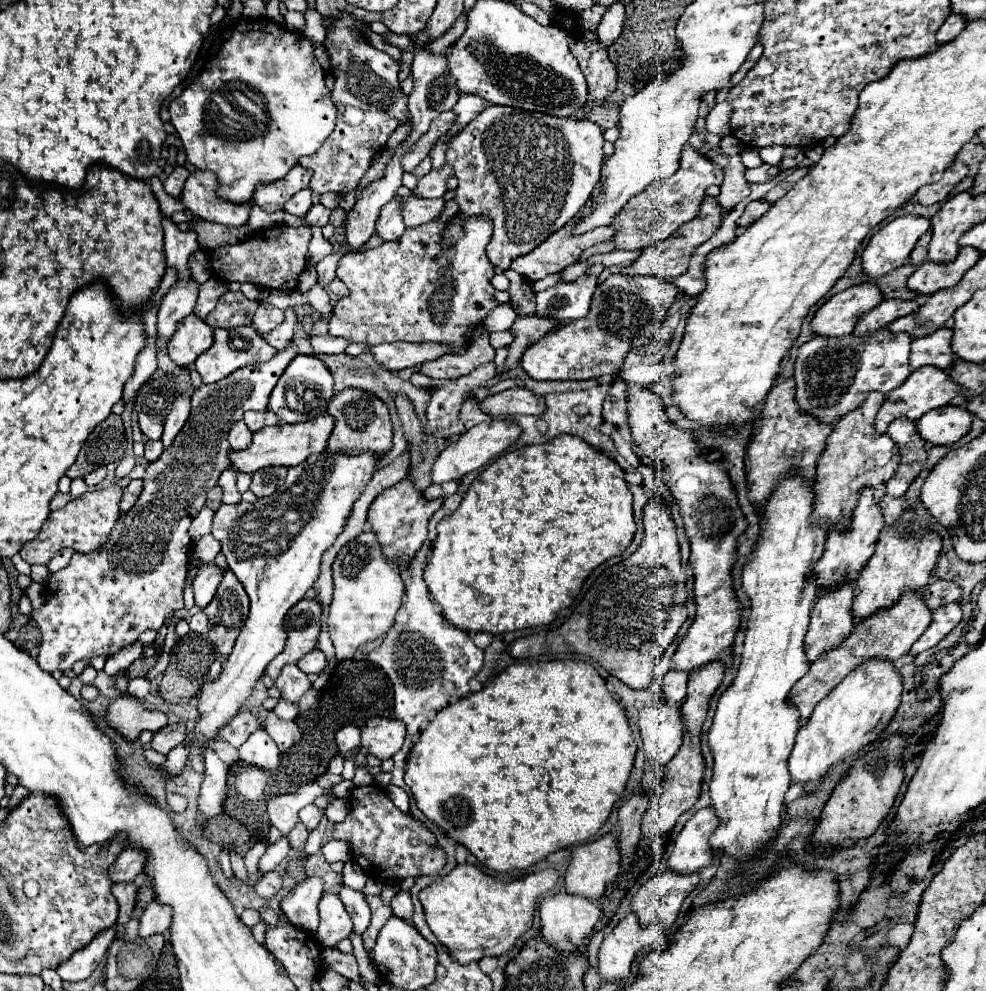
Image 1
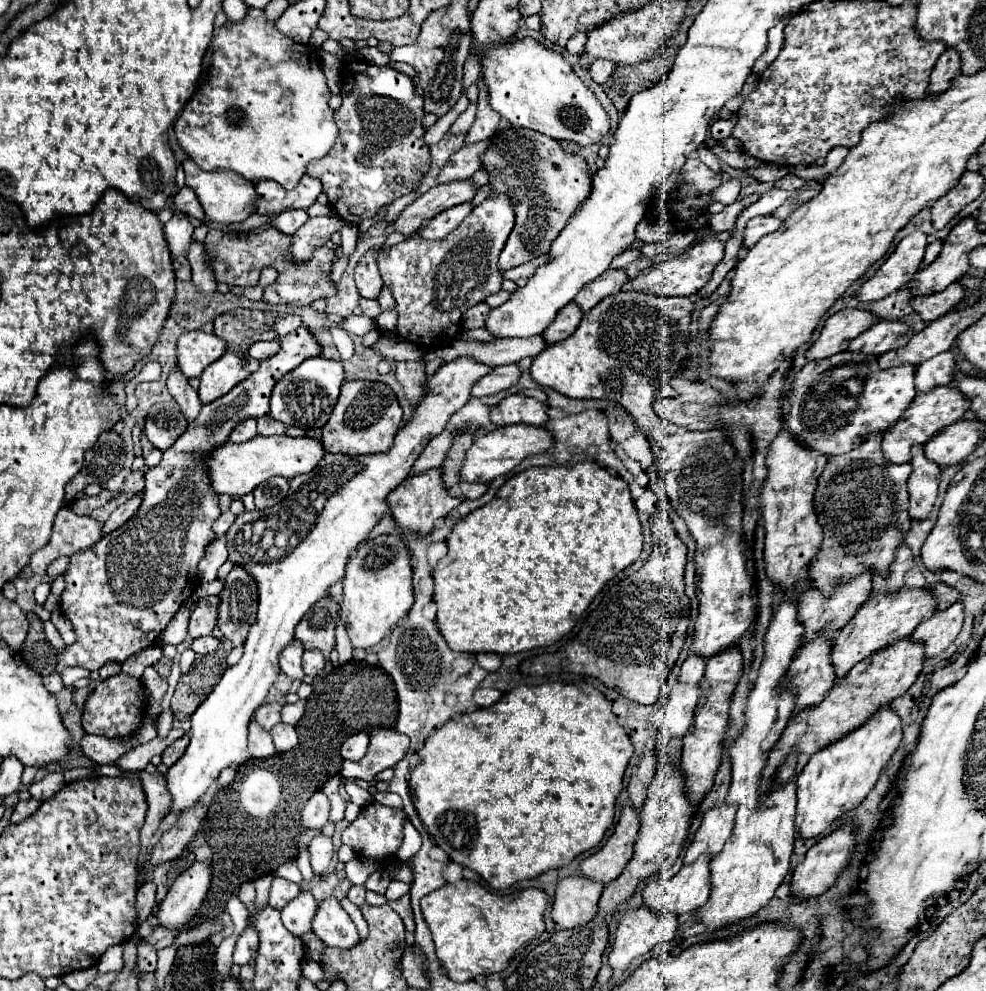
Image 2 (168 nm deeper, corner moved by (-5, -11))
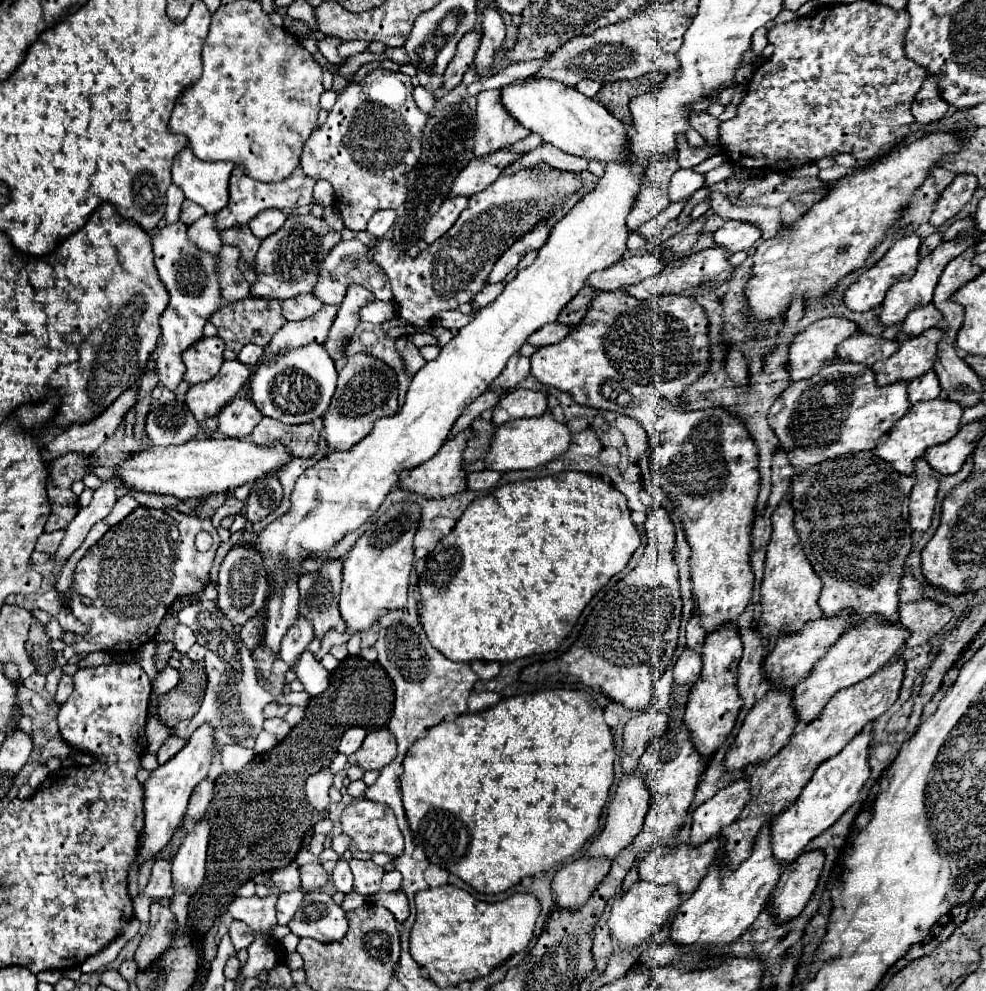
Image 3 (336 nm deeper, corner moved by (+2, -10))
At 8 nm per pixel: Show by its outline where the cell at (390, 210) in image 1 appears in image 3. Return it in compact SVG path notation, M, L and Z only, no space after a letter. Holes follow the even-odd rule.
M501 149L495 155L487 155L487 159L473 159L449 185L445 199L449 197L471 197L475 193L485 191L501 173L503 167L511 165L517 159L509 149Z

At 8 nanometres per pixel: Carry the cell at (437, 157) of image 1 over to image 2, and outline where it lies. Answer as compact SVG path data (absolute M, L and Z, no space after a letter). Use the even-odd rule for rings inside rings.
M482 76L478 78L478 88L480 88L480 96L478 96L478 112L476 112L476 120L472 124L472 128L468 130L466 136L466 144L470 142L478 142L482 138L488 138L496 124L500 122L500 116L490 108L490 104L486 104L486 84L482 84Z

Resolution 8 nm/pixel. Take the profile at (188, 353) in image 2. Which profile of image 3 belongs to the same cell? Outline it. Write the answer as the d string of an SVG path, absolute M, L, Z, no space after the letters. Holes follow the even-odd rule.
M201 337L189 349L183 351L183 363L187 367L185 381L195 385L213 377L223 363L223 339L221 337Z

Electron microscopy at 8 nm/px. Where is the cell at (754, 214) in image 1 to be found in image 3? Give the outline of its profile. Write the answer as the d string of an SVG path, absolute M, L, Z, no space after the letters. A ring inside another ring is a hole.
M727 221L721 229L715 231L715 243L725 247L727 251L745 251L751 249L759 239L759 227L753 227L753 223L743 221Z

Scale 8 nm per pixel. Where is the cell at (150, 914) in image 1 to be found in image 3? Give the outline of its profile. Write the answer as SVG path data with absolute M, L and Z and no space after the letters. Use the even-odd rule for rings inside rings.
M205 819L195 823L195 827L187 833L183 845L179 847L173 863L173 889L175 893L193 895L199 891L205 879L205 853L209 843L209 825Z

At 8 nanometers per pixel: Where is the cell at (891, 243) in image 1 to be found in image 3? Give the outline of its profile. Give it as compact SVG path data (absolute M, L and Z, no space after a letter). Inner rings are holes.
M909 235L909 237L899 239L871 269L865 269L857 277L857 281L847 287L845 297L843 297L845 305L851 311L869 311L875 305L879 305L885 299L885 293L893 283L903 281L903 279L911 279L915 275L915 269L919 263L919 245L921 245L921 239L917 235Z

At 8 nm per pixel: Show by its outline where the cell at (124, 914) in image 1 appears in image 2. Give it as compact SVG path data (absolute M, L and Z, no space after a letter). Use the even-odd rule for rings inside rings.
M146 882L138 892L136 892L136 910L138 910L138 920L144 922L154 908L154 896L156 896L156 884Z

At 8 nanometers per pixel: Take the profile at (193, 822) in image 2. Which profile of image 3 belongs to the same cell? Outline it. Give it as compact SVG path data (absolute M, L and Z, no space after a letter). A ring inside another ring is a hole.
M205 779L203 783L199 783L195 787L195 791L193 791L193 795L189 799L189 805L187 805L187 813L185 813L183 821L181 821L181 827L187 825L187 821L197 823L199 819L203 819L205 811L209 809L211 799L213 799L213 783Z

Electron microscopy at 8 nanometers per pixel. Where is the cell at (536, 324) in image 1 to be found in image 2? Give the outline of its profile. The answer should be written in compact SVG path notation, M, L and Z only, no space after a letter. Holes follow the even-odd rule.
M570 302L568 306L564 306L564 308L558 312L558 316L554 318L554 322L544 330L544 334L542 334L544 340L546 340L548 344L566 340L566 338L578 328L582 316L584 316L584 314L582 314L582 310L576 306L576 302Z

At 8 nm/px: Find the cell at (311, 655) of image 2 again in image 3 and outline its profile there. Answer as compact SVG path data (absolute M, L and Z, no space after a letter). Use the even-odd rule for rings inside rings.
M297 619L297 625L291 629L291 633L287 633L287 639L283 639L281 659L289 667L295 667L297 659L301 657L303 651L307 651L307 647L309 647L311 641L313 641L311 623L307 623L305 619Z

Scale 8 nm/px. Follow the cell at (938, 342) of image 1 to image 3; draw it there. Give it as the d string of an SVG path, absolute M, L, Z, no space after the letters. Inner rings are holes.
M927 371L909 381L909 401L911 403L935 399L935 397L939 397L939 393L941 393L941 385L933 371Z

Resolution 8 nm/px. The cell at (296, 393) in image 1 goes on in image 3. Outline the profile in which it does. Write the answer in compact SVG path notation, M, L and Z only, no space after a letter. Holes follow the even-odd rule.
M321 345L301 347L299 351L287 351L265 365L259 365L251 377L251 399L265 417L273 417L285 425L313 423L327 413L337 383L337 369L333 359Z

